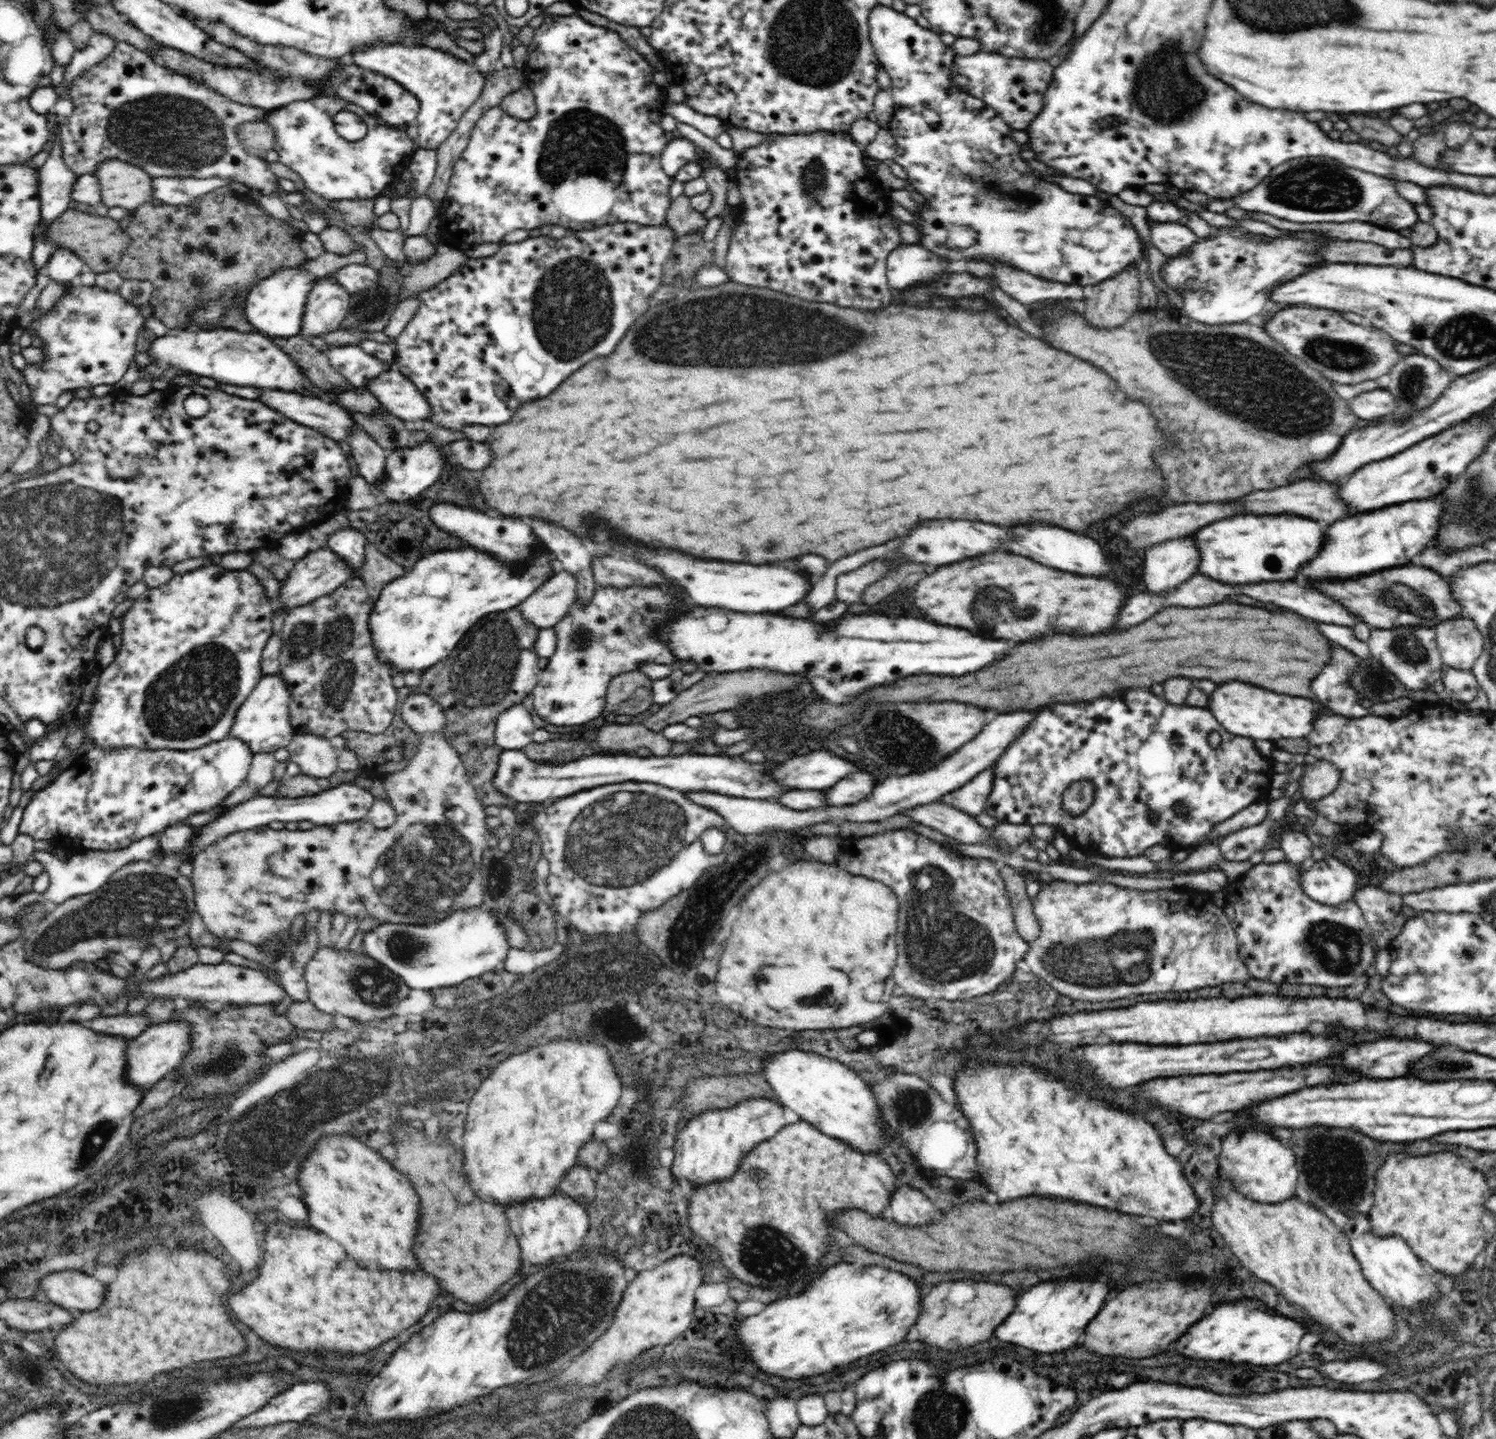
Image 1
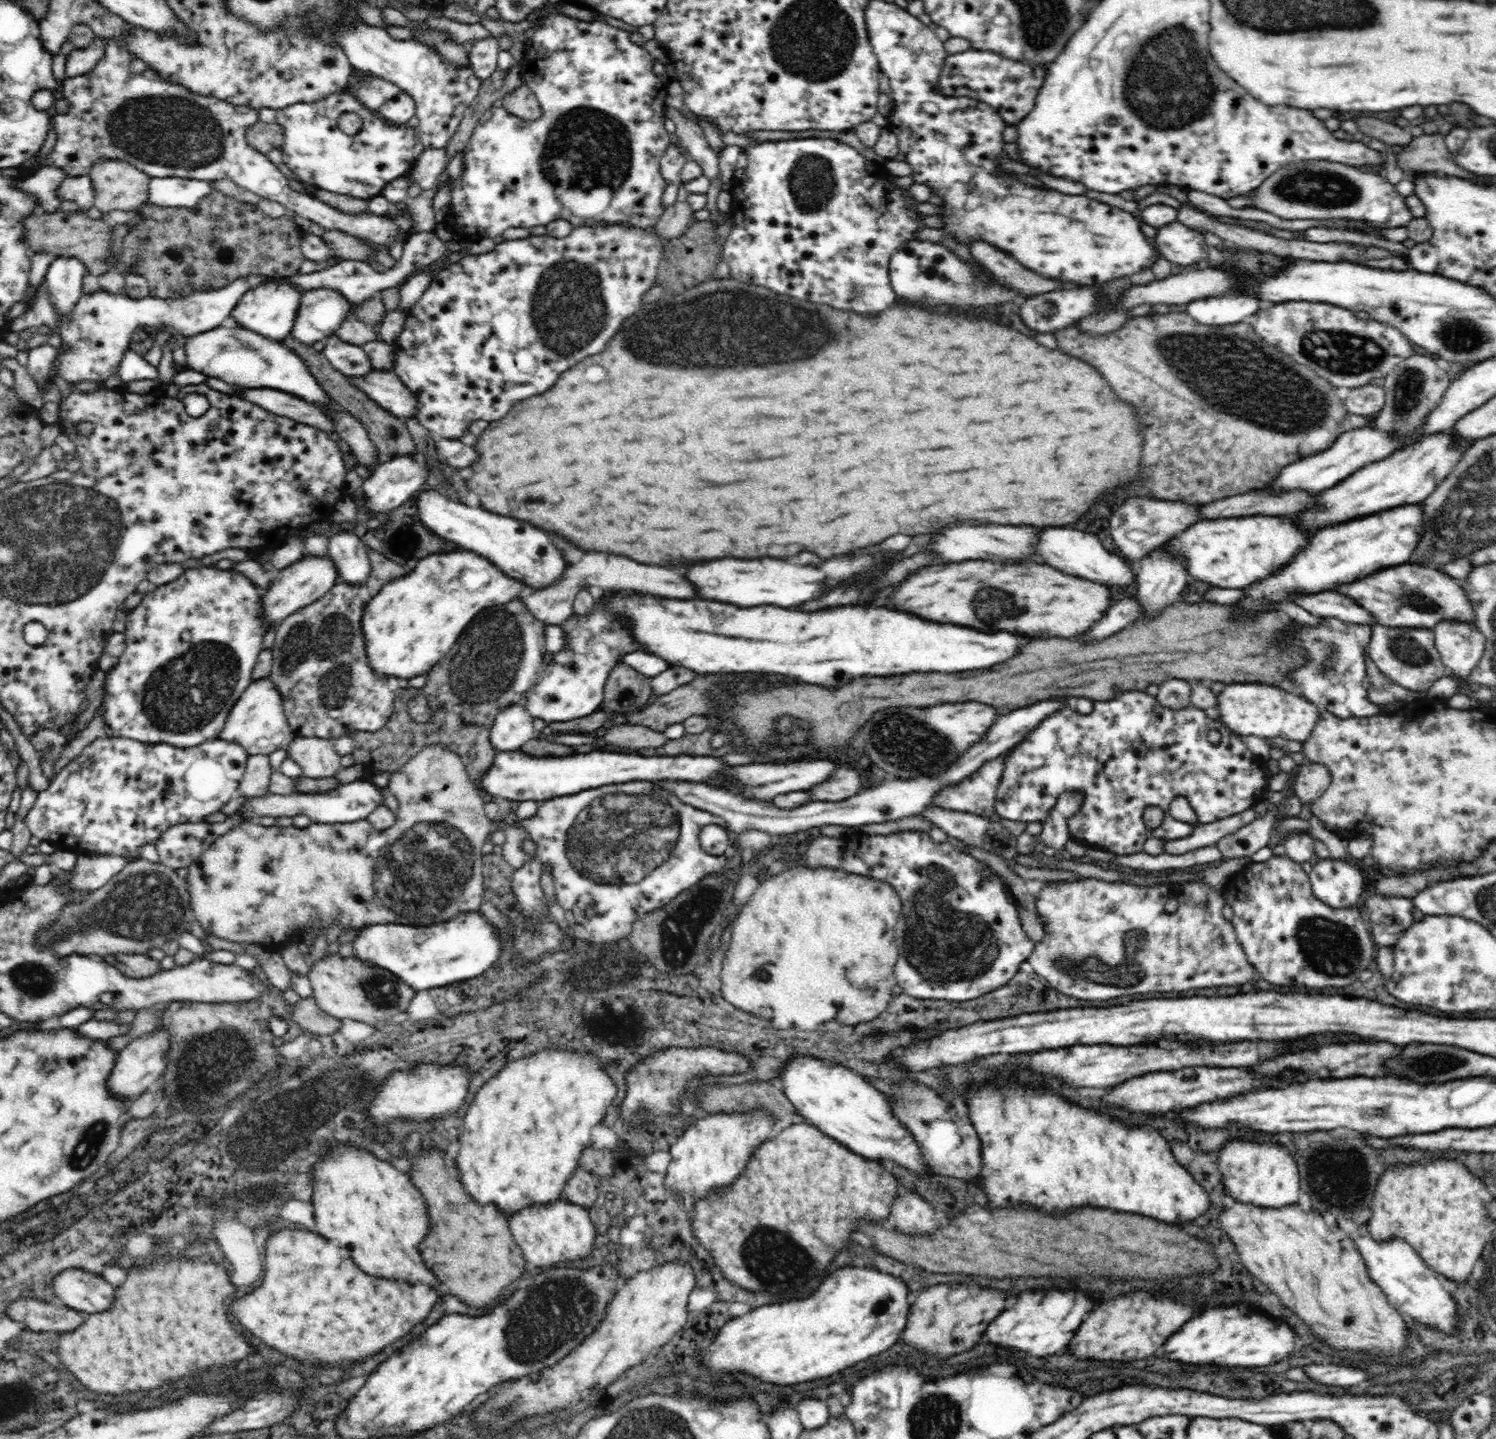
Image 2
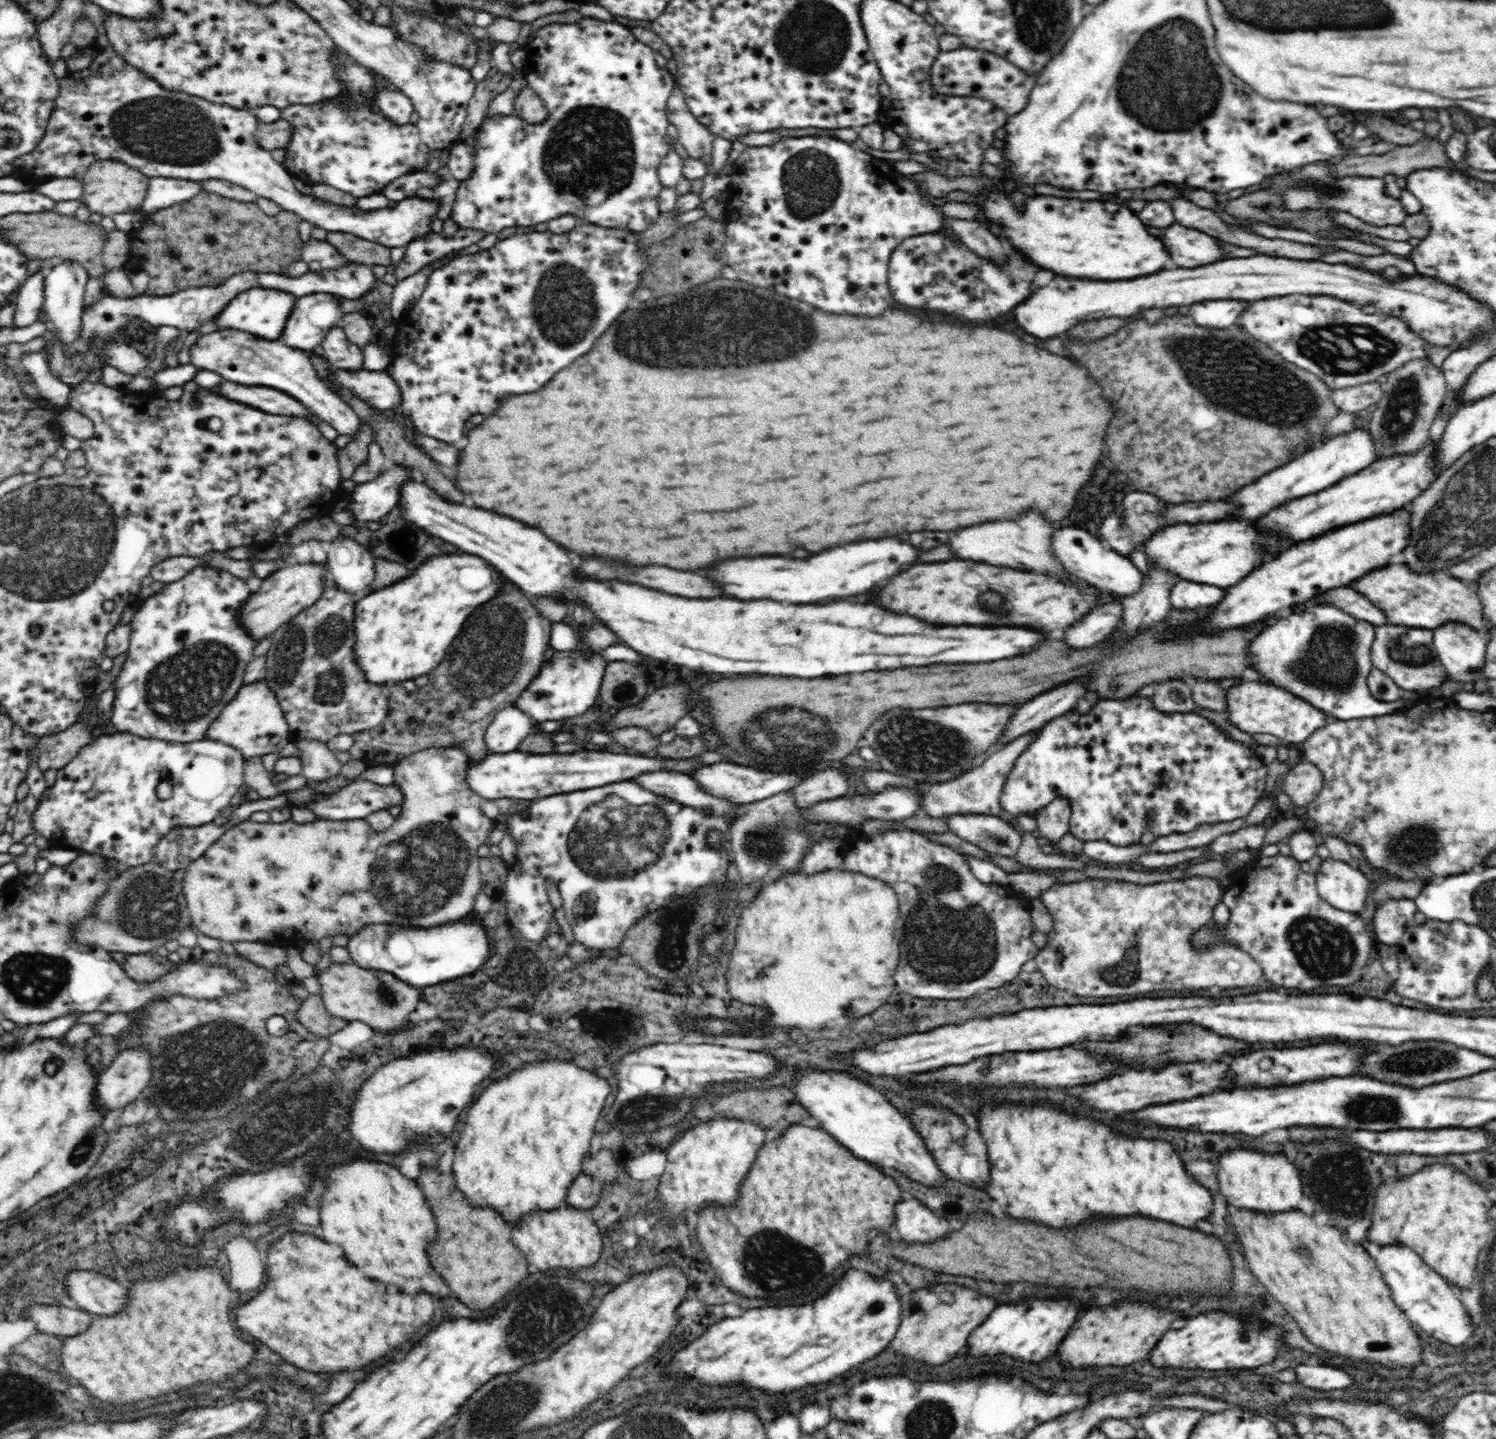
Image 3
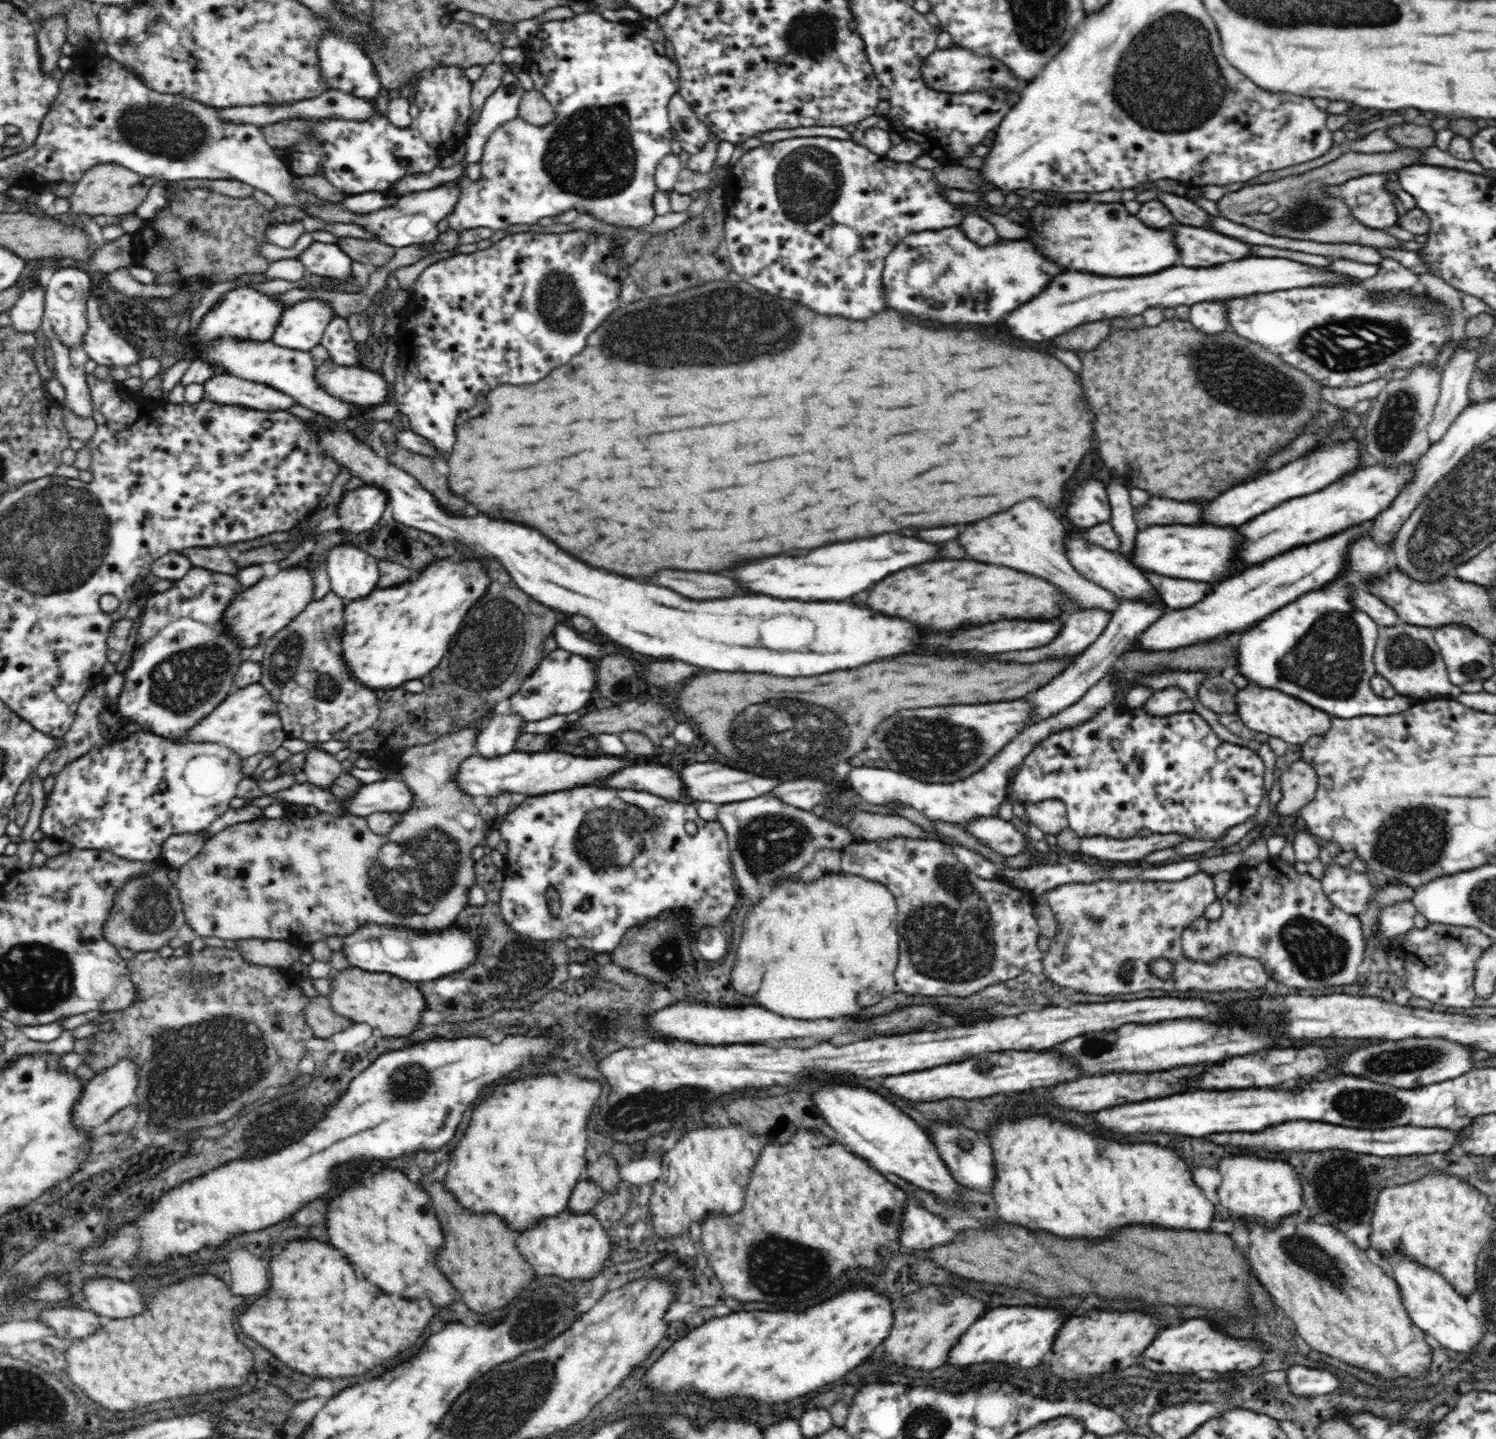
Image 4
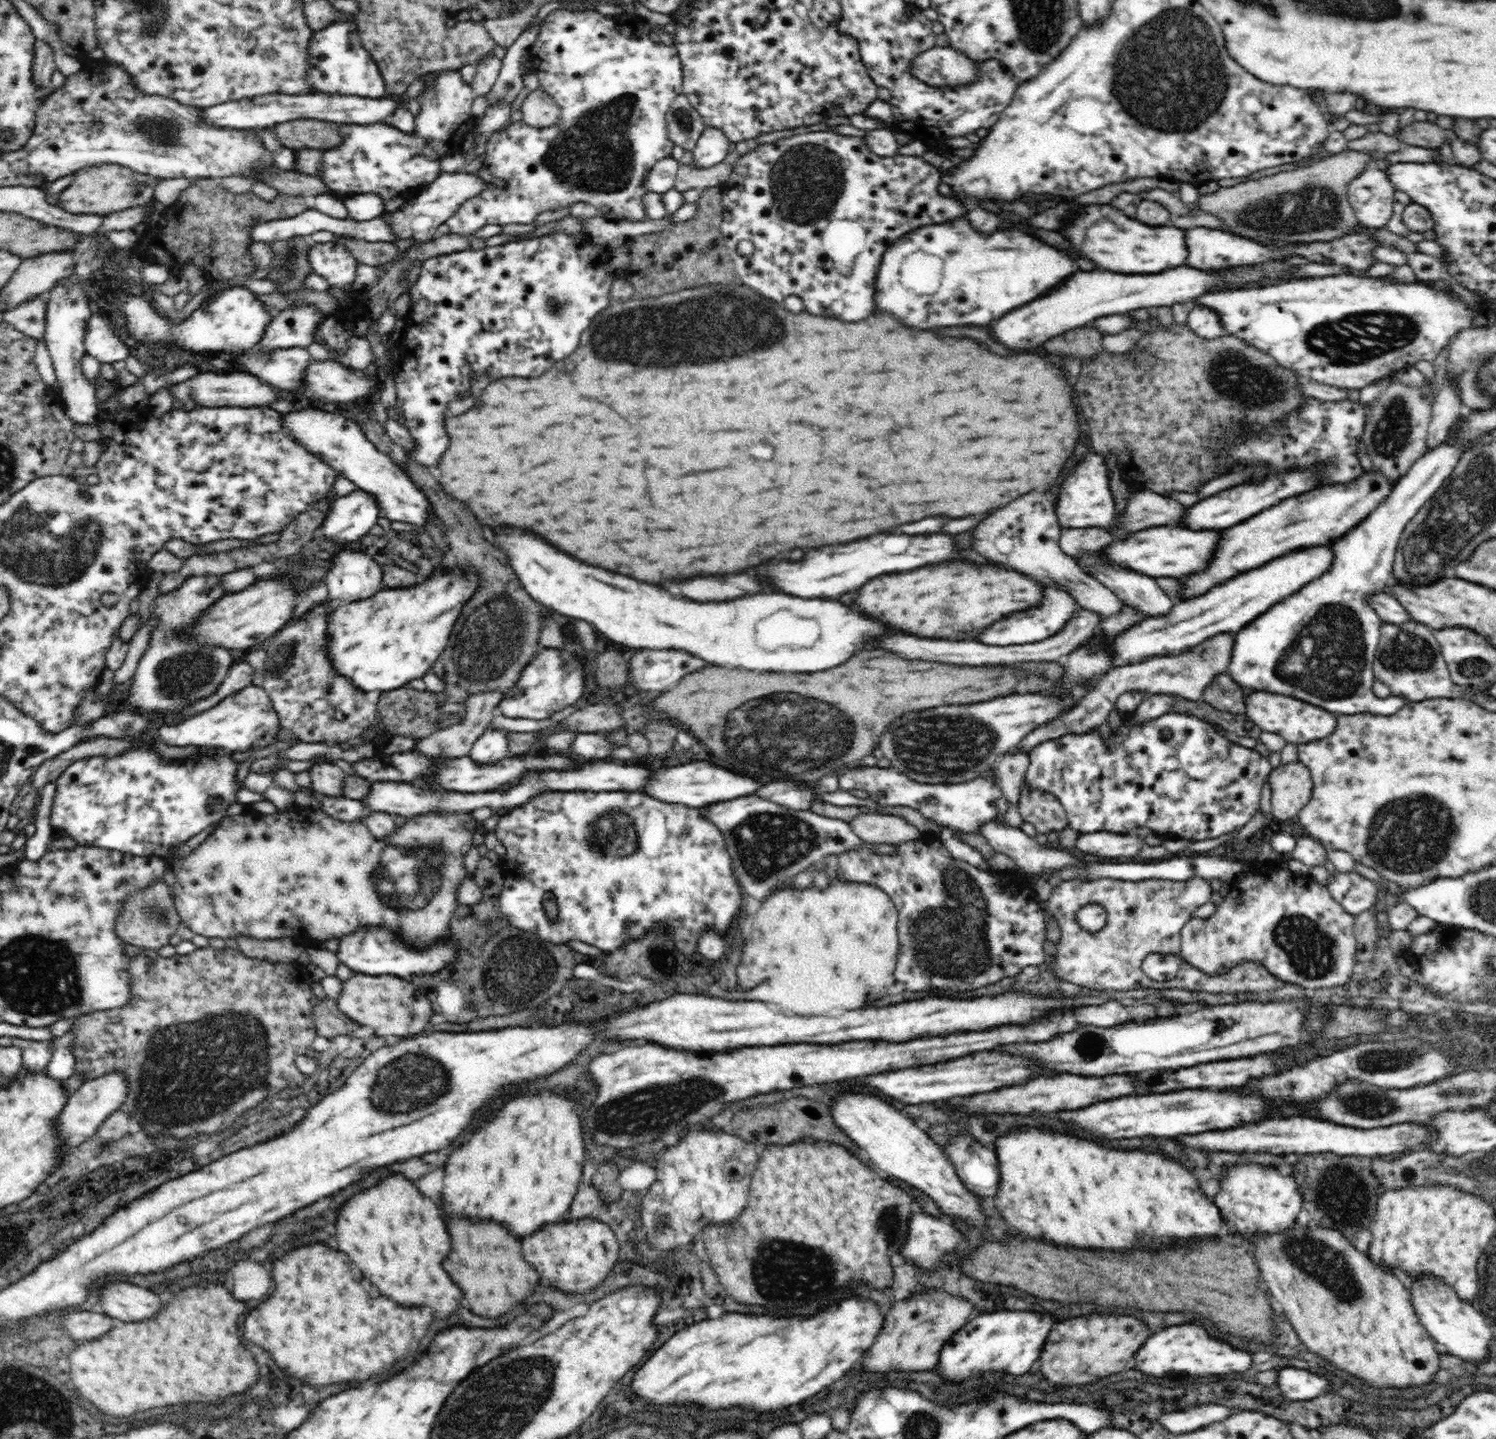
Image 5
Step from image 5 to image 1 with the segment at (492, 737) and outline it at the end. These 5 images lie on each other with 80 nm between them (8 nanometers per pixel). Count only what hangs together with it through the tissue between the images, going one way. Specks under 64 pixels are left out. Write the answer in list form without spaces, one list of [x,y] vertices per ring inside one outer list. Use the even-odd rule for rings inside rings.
[[[522,704],[510,706],[498,715],[495,722],[495,744],[502,750],[520,750],[533,742],[533,732],[537,730],[532,714]]]

